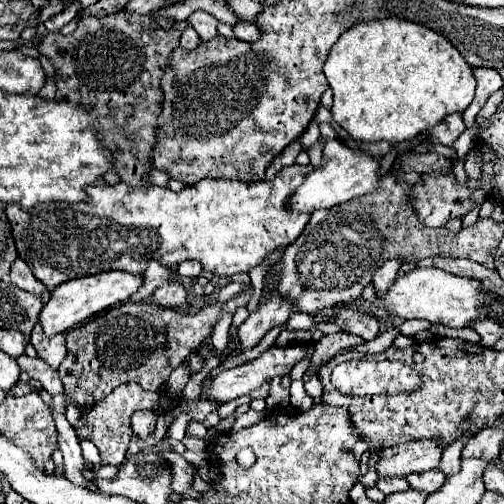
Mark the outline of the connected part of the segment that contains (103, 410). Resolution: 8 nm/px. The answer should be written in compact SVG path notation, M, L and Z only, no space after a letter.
M125 384L125 386L117 386L117 390L113 390L113 394L105 396L101 402L97 402L89 414L83 414L81 420L77 420L75 428L79 438L89 438L95 442L95 446L99 448L103 460L107 464L121 464L125 460L125 452L133 434L131 428L131 416L137 410L153 410L161 400L161 392L151 392L151 390L143 390L137 384Z

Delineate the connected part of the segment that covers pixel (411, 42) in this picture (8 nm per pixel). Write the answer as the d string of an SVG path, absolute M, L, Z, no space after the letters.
M401 18L357 24L331 48L323 72L333 90L333 120L353 140L405 142L435 126L445 114L463 112L475 92L473 68L441 34Z

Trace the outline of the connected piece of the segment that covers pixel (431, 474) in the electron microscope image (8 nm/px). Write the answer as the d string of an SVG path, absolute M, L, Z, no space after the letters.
M429 470L429 472L423 472L423 476L405 476L405 480L409 482L411 488L431 494L433 490L439 490L443 486L445 474L441 470Z

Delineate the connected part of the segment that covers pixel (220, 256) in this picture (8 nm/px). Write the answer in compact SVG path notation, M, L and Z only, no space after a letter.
M293 164L277 172L275 180L261 180L255 184L245 182L217 182L203 178L201 182L173 192L161 186L131 188L123 182L115 186L89 186L87 202L81 204L37 204L33 210L25 212L17 204L7 206L7 218L13 226L13 238L19 256L29 264L37 280L41 280L49 290L55 286L107 270L123 270L131 274L143 274L149 260L159 260L165 266L179 266L185 260L197 260L205 270L217 276L231 276L237 272L249 272L261 266L263 260L289 244L293 244L311 214L295 212L289 208L289 200L295 190L303 184L303 166Z

